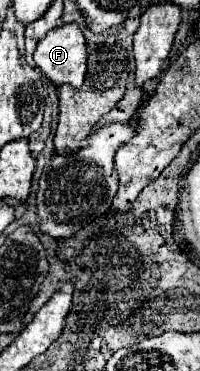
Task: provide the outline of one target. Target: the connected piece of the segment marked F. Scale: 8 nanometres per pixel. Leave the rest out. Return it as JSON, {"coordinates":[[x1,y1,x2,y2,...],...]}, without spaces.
{"coordinates":[[65,23,61,27,55,27,49,31,39,43,33,53,35,65,59,87,59,85,71,85,79,87,85,81,85,71,87,71,87,47,85,47,85,37,79,29,77,23]]}

